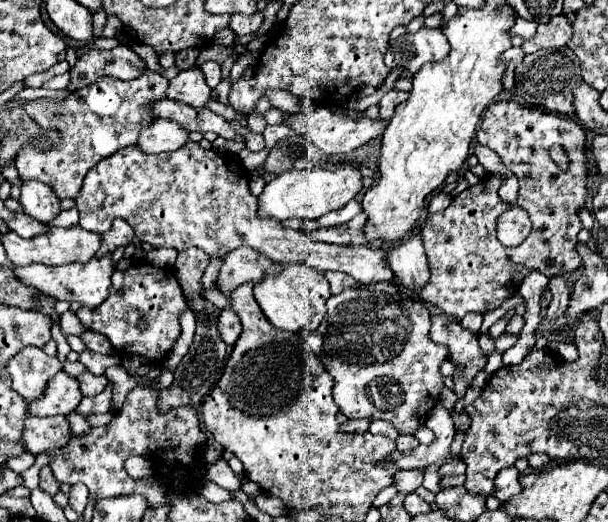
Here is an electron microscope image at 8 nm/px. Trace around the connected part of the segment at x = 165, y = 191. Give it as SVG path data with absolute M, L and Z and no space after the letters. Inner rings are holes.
M199 143L183 145L181 149L173 153L161 153L161 155L147 155L141 149L125 147L109 157L105 161L99 161L89 173L85 175L81 197L77 197L77 209L79 209L79 225L93 233L105 233L109 231L115 217L125 219L133 229L135 235L141 241L147 241L153 247L173 247L177 251L183 251L187 247L199 247L205 253L217 253L217 249L225 249L229 253L231 249L237 249L241 245L249 245L261 253L265 253L271 261L289 261L289 263L307 263L313 269L325 273L325 271L341 271L351 275L353 279L367 283L377 281L395 281L395 273L389 267L387 251L383 249L369 249L363 245L331 245L331 243L319 243L313 241L311 235L305 231L295 231L283 227L279 221L261 221L257 217L257 209L253 207L253 199L257 199L249 191L249 179L241 165L237 161L227 161L213 149L201 149Z

